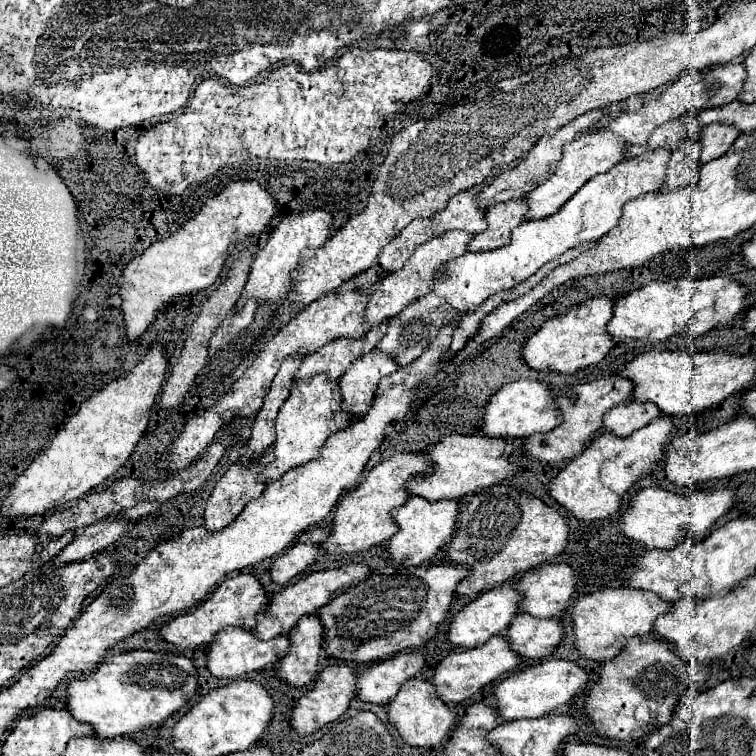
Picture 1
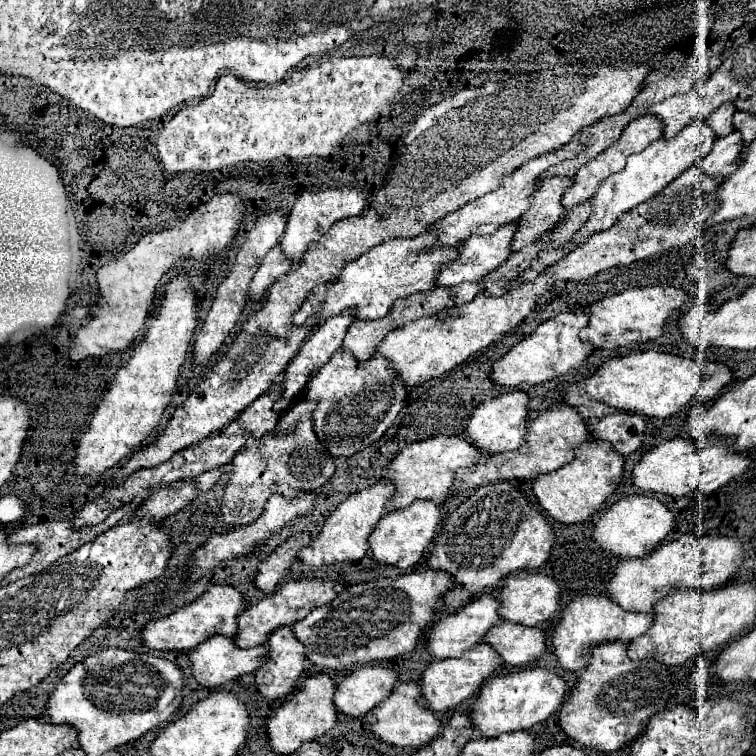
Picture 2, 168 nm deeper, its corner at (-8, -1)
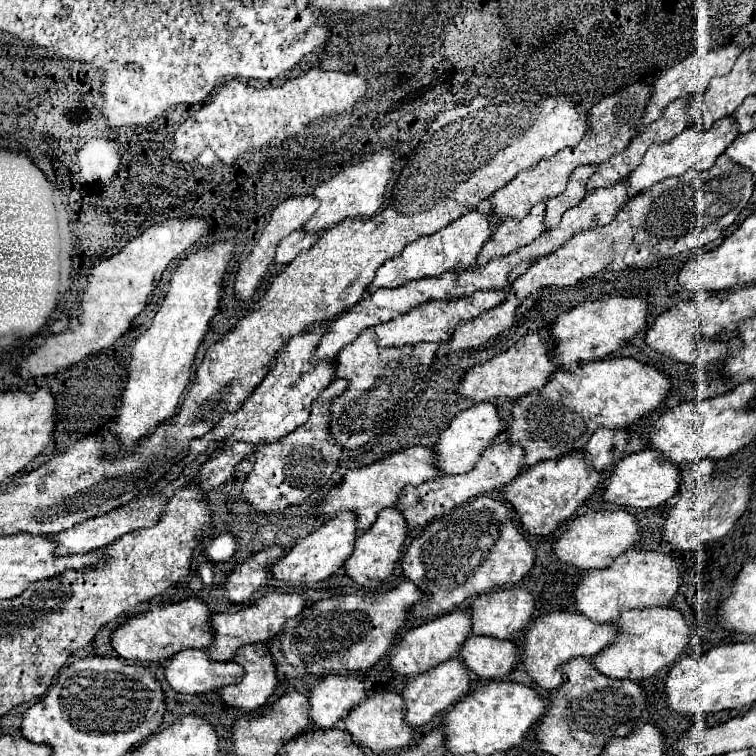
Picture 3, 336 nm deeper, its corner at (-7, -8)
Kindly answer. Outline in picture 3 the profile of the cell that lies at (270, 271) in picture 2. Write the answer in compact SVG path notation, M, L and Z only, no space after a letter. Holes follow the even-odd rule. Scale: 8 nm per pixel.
M303 229L293 231L291 235L287 235L285 239L281 239L279 247L277 247L277 255L275 255L275 263L277 265L287 265L291 263L303 249L309 249L317 239L321 237L321 233L309 235Z

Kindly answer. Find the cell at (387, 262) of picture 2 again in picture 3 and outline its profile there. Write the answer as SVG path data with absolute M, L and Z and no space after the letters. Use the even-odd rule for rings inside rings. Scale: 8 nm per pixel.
M471 211L463 217L459 217L457 221L449 223L447 227L443 227L437 233L425 235L419 241L413 241L411 245L407 245L403 249L403 253L399 257L393 257L389 261L385 261L379 269L377 269L373 284L365 289L365 297L371 295L377 288L395 288L401 285L407 285L415 279L427 279L427 277L439 277L443 273L459 273L463 269L467 269L469 265L475 263L475 259L479 257L479 251L483 247L483 243L487 241L487 237L491 235L491 225L489 225L489 217L479 213L479 211Z

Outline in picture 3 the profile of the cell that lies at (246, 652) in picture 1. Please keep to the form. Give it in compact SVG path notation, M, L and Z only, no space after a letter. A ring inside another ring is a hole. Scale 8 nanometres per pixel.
M179 651L165 665L165 677L177 693L201 695L243 679L243 667L233 661L211 661L207 651Z

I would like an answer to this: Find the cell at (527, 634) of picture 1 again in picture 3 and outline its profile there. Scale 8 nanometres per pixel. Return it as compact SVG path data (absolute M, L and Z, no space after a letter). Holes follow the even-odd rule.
M469 635L459 657L483 679L503 679L519 663L519 649L513 641L487 635Z

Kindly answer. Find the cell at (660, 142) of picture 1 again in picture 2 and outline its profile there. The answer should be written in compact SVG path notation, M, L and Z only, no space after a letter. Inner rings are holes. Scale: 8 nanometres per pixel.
M724 102L724 104L708 118L708 122L710 122L712 128L714 128L714 132L716 132L720 138L722 138L722 136L728 136L730 132L734 132L734 122L732 122L734 114L736 114L736 106L734 106L732 102Z

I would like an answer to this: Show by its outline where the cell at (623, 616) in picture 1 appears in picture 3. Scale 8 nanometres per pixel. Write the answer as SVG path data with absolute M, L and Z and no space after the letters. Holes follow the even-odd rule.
M553 611L547 615L541 615L535 619L531 629L525 635L525 651L523 651L523 665L527 673L537 681L539 687L555 689L563 681L563 663L569 663L571 659L585 655L593 657L601 649L609 647L619 637L619 629L613 623L593 623L581 613L573 611Z

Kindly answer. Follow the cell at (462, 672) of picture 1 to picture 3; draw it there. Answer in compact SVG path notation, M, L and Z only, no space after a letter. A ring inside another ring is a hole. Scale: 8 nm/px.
M459 657L449 659L441 665L437 665L435 669L417 675L415 679L411 679L407 683L407 687L403 689L403 699L407 703L405 721L413 727L429 723L437 713L451 709L459 699L469 695L469 689L471 689L471 671L467 671L467 665Z

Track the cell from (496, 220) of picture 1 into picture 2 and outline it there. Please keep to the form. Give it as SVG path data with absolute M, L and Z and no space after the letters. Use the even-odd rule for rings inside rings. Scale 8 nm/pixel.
M552 176L540 184L528 212L520 218L520 228L516 232L516 240L512 242L514 252L536 242L544 232L552 230L558 224L556 220L560 220L560 216L564 214L560 200L572 186L572 180L574 176Z

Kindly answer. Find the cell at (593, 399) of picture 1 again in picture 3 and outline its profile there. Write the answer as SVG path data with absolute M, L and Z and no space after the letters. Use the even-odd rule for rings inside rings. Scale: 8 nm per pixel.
M503 441L499 445L489 447L489 451L483 453L481 461L473 467L473 471L469 471L465 475L441 475L441 477L437 477L433 481L421 483L419 487L407 487L407 491L399 499L397 507L403 513L403 517L407 519L407 525L411 529L419 529L419 527L431 523L433 519L445 515L453 507L465 503L467 499L477 497L481 493L495 491L495 489L511 483L525 469L527 469L527 465L525 465L525 451L523 451L523 447L519 443L513 443L513 441Z

